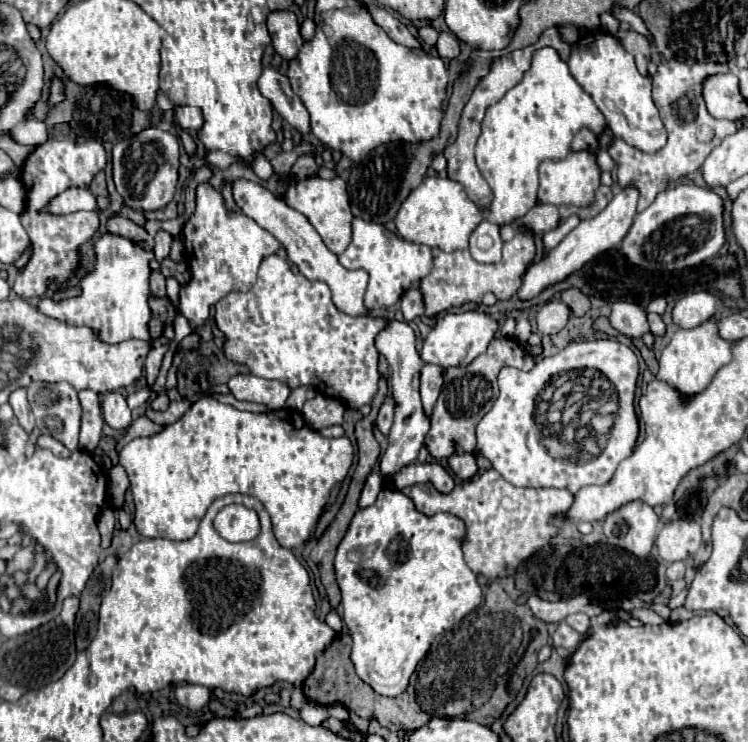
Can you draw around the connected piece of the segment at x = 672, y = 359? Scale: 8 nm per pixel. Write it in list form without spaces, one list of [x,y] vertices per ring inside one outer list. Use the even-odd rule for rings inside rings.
[[[708,320],[692,330],[678,330],[672,336],[670,344],[660,354],[660,370],[658,370],[656,378],[670,384],[672,388],[676,388],[676,392],[680,392],[680,396],[692,398],[692,396],[700,394],[704,388],[708,388],[714,374],[730,362],[730,358],[732,358],[730,350],[732,350],[732,344],[718,338],[714,320]]]

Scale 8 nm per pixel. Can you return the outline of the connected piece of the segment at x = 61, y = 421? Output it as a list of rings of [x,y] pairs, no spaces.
[[[32,382],[28,386],[28,402],[36,416],[36,426],[42,434],[50,434],[56,440],[60,440],[66,448],[76,450],[78,448],[78,432],[80,432],[80,402],[78,392],[68,382]]]

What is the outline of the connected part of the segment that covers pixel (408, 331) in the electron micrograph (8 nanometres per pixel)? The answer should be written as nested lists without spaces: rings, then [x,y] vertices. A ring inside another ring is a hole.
[[[388,320],[388,328],[376,336],[376,348],[386,356],[390,364],[390,384],[392,384],[392,400],[394,400],[394,424],[388,434],[388,450],[380,458],[380,470],[384,476],[398,472],[402,466],[412,464],[418,458],[418,452],[424,442],[424,434],[430,430],[430,418],[424,414],[420,402],[420,370],[424,362],[420,360],[414,346],[414,330],[406,322]]]

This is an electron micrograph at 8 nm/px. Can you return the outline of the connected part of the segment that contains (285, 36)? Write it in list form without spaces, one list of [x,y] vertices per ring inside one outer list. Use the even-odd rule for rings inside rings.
[[[288,10],[272,12],[268,16],[268,30],[272,36],[274,50],[286,60],[292,60],[304,44],[294,12],[288,12]]]

